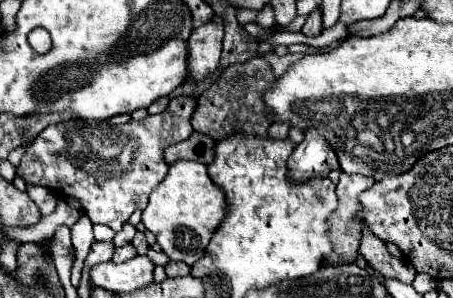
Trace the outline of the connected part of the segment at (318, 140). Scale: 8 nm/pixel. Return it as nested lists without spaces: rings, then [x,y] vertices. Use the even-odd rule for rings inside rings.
[[[309,128],[309,130],[305,130],[305,140],[289,156],[287,166],[289,166],[289,172],[287,172],[289,180],[303,184],[313,176],[327,176],[331,170],[337,170],[339,162],[337,162],[337,156],[335,156],[333,148],[327,144],[327,140],[315,128]]]

